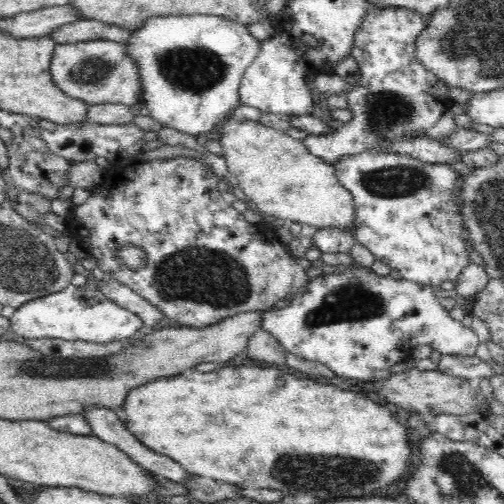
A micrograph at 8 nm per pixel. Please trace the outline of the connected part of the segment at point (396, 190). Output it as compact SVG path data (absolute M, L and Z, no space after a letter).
M376 150L344 154L332 162L338 180L354 195L358 204L358 230L354 239L368 248L377 260L400 271L402 279L430 287L455 281L462 270L471 264L466 250L466 230L459 215L460 190L457 190L458 172L445 163L430 164L408 155L378 152Z

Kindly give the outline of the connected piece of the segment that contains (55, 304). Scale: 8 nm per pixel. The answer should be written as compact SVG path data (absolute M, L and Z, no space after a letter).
M69 284L57 293L27 302L11 316L10 323L14 332L12 342L19 343L20 338L50 337L106 345L140 337L147 330L145 322L135 312L114 304L100 289L87 284L82 287Z

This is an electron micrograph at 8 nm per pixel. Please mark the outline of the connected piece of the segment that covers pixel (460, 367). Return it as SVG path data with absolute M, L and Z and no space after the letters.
M440 354L437 362L438 371L458 376L460 378L470 378L480 380L489 378L492 374L490 365L482 361L479 357L458 356L457 354Z

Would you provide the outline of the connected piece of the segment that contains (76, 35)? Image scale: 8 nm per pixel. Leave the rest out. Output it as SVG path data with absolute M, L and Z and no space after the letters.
M92 19L74 20L68 24L62 24L48 32L50 40L57 45L74 44L86 41L116 41L122 43L127 36L127 30L116 25L102 24L102 21Z

